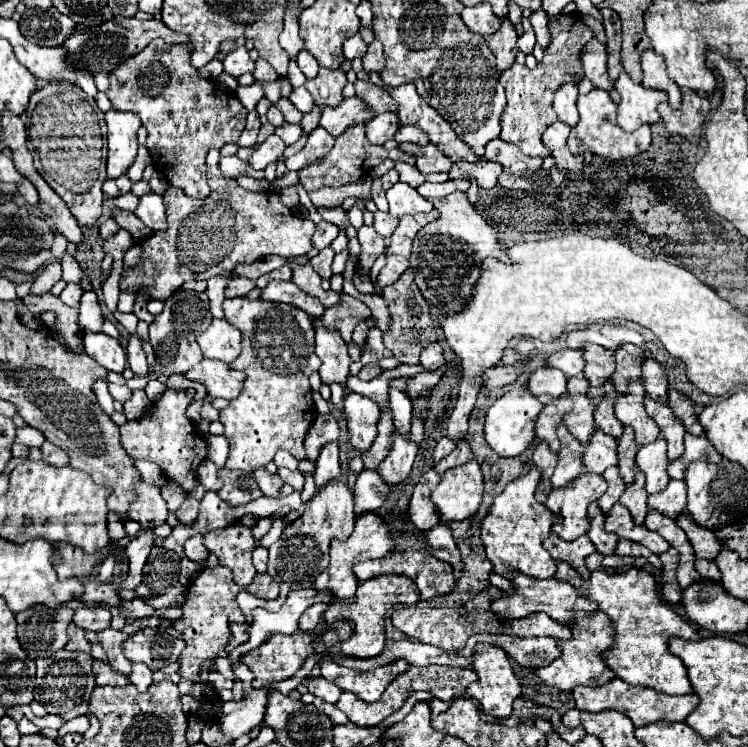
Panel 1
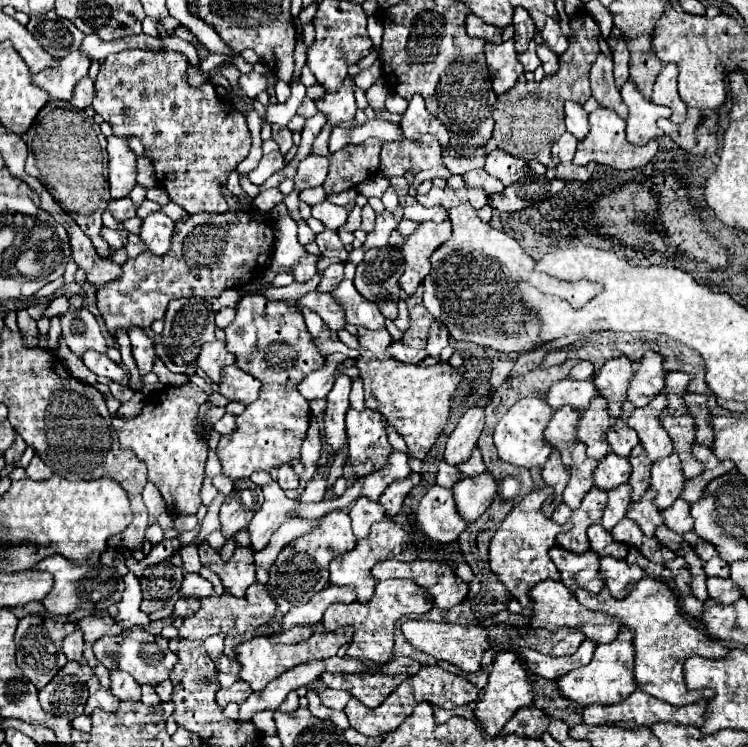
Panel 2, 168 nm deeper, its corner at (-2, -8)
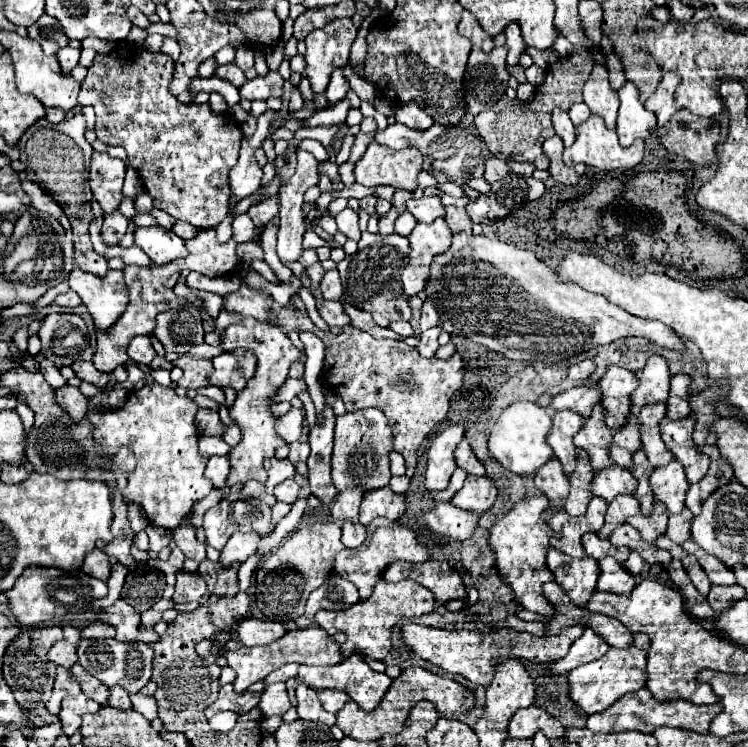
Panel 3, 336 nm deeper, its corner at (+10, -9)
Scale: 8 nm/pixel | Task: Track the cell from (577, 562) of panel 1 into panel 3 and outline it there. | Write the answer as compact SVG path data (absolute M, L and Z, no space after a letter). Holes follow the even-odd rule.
M554 548L548 550L548 568L560 588L570 596L576 606L586 606L596 590L598 562L590 556L570 558Z

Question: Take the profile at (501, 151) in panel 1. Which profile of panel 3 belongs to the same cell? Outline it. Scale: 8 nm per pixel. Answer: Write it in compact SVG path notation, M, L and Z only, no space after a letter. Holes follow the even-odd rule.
M490 156L490 160L486 162L486 172L484 172L484 178L486 182L496 182L508 174L514 172L514 162L506 162L506 160L500 160L496 156Z

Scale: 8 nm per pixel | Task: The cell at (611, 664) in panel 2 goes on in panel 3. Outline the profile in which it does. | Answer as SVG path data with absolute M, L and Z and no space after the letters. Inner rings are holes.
M634 634L632 648L620 650L610 648L600 660L588 662L576 670L570 672L570 696L572 700L586 712L586 714L598 714L610 708L616 700L620 700L628 692L636 692L642 686L646 686L646 654L650 648L650 636Z

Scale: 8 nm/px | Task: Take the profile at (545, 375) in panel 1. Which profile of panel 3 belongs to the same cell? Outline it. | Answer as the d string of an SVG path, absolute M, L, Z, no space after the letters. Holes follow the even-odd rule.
M574 386L552 400L554 410L574 410L584 418L590 416L592 406L600 404L602 392L598 386Z

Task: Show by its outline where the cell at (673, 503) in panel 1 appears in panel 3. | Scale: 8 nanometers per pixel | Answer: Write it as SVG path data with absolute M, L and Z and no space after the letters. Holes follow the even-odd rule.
M684 508L680 514L670 514L666 536L674 544L684 544L686 540L690 540L690 524L692 524L692 518L694 518L694 514L688 508Z

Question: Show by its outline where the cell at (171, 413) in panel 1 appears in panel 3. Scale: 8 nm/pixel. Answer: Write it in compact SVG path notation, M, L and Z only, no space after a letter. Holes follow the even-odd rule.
M150 382L144 388L130 392L128 400L124 402L122 408L116 410L98 410L98 408L88 408L86 420L92 424L92 438L98 444L100 456L114 456L122 446L130 446L136 454L136 468L134 472L128 474L128 484L122 490L122 500L140 504L146 510L146 516L150 524L166 528L166 530L176 530L192 510L192 504L200 498L204 498L214 484L204 476L204 468L208 458L198 452L198 430L194 426L194 416L196 416L198 404L188 398L188 396L178 396L172 386L160 386L158 382Z

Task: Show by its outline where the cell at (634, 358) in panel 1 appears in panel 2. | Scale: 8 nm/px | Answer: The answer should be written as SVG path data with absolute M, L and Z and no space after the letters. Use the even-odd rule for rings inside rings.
M646 351L640 361L634 363L634 377L628 385L628 401L634 403L634 407L644 407L652 395L658 395L664 389L664 367L662 367L662 355L654 351Z

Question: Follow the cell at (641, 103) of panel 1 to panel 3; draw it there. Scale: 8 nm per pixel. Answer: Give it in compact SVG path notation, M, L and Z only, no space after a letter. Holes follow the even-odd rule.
M626 82L620 90L620 110L616 120L616 134L620 138L620 146L630 146L636 138L650 138L656 128L656 116L644 108L638 98L638 88L632 82Z

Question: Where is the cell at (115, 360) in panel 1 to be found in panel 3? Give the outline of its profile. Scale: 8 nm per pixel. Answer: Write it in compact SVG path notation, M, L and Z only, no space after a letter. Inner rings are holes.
M76 360L76 364L72 364L72 370L76 374L76 378L84 380L84 382L90 382L92 386L98 386L98 388L106 388L108 382L110 382L110 376L108 374L100 374L92 362L84 362L84 360Z

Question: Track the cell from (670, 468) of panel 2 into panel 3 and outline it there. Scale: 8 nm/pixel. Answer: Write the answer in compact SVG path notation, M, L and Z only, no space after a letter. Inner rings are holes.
M672 460L664 468L656 468L650 476L650 488L654 498L664 502L672 514L680 514L684 508L684 498L690 488L680 462Z

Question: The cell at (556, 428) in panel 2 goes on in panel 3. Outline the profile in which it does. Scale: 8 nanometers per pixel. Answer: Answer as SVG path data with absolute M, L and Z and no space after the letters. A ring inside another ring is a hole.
M560 410L554 416L554 426L548 436L548 444L552 446L556 458L562 462L566 474L574 472L576 468L578 452L572 438L576 436L576 432L580 432L582 426L584 426L584 418L572 410Z

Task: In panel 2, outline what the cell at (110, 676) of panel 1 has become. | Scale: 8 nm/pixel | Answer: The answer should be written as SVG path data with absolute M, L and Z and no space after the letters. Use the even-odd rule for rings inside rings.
M92 677L88 681L88 693L90 693L90 697L88 697L88 703L84 709L86 715L90 715L96 707L100 707L104 711L116 711L116 707L120 705L120 699L116 699L116 695L112 695L110 689L102 687L96 677Z

